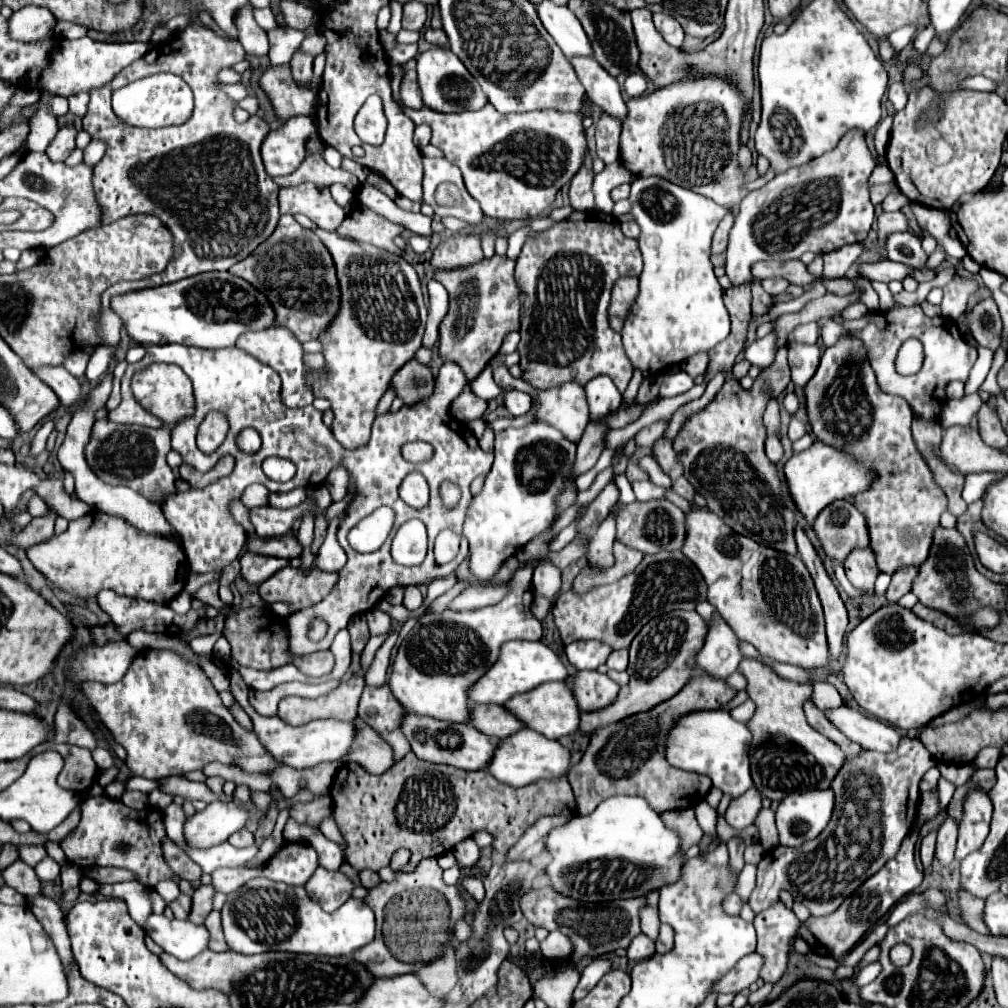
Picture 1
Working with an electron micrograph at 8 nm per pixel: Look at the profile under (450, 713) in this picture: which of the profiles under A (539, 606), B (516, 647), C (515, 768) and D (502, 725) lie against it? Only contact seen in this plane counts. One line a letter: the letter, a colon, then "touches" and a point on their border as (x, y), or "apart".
A: touches (531, 611)
B: touches (497, 660)
C: apart
D: touches (470, 713)

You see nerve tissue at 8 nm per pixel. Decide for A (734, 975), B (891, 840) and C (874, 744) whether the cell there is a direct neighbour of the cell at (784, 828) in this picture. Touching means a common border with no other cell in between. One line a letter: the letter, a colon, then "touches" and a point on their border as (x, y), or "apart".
A: apart
B: touches (821, 831)
C: apart

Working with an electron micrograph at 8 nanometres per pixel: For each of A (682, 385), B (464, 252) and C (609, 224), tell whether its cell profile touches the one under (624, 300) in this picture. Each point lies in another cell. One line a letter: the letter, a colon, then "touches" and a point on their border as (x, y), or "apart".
A: apart
B: apart
C: touches (610, 300)

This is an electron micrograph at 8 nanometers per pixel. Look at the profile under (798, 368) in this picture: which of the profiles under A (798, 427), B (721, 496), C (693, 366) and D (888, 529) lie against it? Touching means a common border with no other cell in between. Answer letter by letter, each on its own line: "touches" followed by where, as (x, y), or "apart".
A: apart
B: touches (788, 363)
C: apart
D: touches (814, 373)

